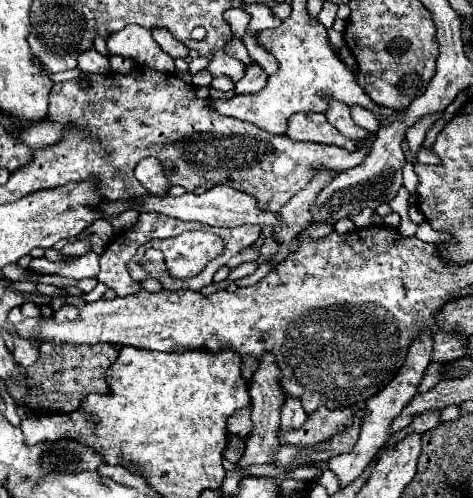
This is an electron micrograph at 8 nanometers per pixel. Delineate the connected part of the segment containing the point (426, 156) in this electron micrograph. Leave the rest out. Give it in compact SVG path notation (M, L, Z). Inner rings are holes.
M420 146L416 158L418 158L420 162L424 162L424 164L440 164L440 158L436 158L432 146L428 146L428 148L426 148L426 146Z

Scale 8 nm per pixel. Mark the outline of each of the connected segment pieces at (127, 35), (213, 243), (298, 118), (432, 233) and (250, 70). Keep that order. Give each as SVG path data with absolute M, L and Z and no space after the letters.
M130 24L124 30L112 34L108 38L108 50L112 54L122 54L128 58L134 58L138 64L146 64L148 68L176 72L174 58L160 50L160 46L154 42L150 30Z
M192 230L184 232L176 238L153 239L138 248L133 258L128 260L128 272L132 278L140 282L146 278L146 274L140 268L140 258L145 255L146 250L154 248L162 250L166 256L166 266L172 274L178 278L192 278L196 276L212 258L220 256L224 250L222 238L204 232L204 230Z
M298 112L288 120L288 138L300 140L300 142L316 142L316 144L326 144L326 146L338 146L344 150L356 150L356 142L344 138L330 122L326 120L324 114L316 112Z
M422 222L418 226L418 234L416 234L420 240L424 242L432 242L432 244L442 244L442 242L452 242L454 238L448 234L448 232L438 232L434 230L428 222Z
M244 64L246 72L244 72L244 78L240 82L236 82L236 94L250 94L250 92L258 92L260 88L266 86L266 80L268 80L268 74L262 70L260 64Z

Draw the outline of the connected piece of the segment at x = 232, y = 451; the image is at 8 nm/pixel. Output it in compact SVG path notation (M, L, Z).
M228 436L228 446L224 448L224 458L230 462L238 462L242 452L244 452L244 440L240 440L238 436Z

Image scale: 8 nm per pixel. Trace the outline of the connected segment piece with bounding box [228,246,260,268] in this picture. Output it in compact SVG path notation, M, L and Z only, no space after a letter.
M249 246L242 250L238 255L232 257L230 259L230 262L228 262L228 266L230 266L230 268L236 268L236 266L240 266L242 263L257 261L259 255L259 250L256 250L252 246Z

